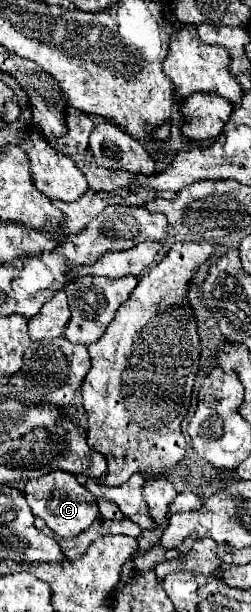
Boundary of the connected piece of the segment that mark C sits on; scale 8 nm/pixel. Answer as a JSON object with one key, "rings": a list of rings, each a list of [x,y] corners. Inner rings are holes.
{"rings":[[[58,471],[48,473],[38,479],[30,479],[24,489],[24,497],[32,509],[32,513],[46,521],[46,525],[60,537],[76,537],[86,527],[92,525],[92,521],[98,517],[98,505],[94,495],[78,483],[78,479],[72,473]]]}

